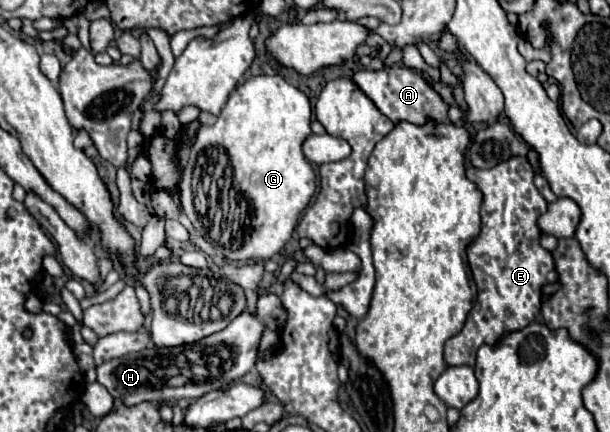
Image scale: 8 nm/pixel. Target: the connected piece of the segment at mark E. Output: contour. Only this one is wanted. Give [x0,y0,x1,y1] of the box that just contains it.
[444,158,558,366]

